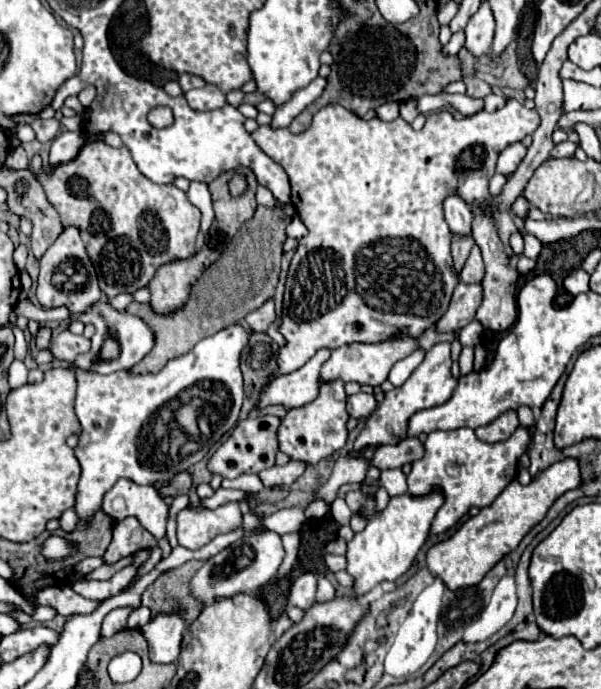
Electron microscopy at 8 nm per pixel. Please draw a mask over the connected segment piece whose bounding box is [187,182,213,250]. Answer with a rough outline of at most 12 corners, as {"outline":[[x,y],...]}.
{"outline":[[191,182],[187,198],[202,214],[201,234],[211,226],[213,205],[208,185]]}

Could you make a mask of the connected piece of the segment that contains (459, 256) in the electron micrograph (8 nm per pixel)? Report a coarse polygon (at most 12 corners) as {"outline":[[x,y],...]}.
{"outline":[[469,234],[453,236],[451,254],[457,270],[463,268],[475,240]]}

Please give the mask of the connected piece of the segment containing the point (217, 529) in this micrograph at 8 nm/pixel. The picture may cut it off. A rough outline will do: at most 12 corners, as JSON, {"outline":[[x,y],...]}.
{"outline":[[239,504],[177,514],[179,546],[197,550],[241,524]]}

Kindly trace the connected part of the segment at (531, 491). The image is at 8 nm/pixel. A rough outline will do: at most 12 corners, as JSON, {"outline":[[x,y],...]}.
{"outline":[[565,458],[427,550],[449,590],[475,586],[567,490],[583,486]]}

